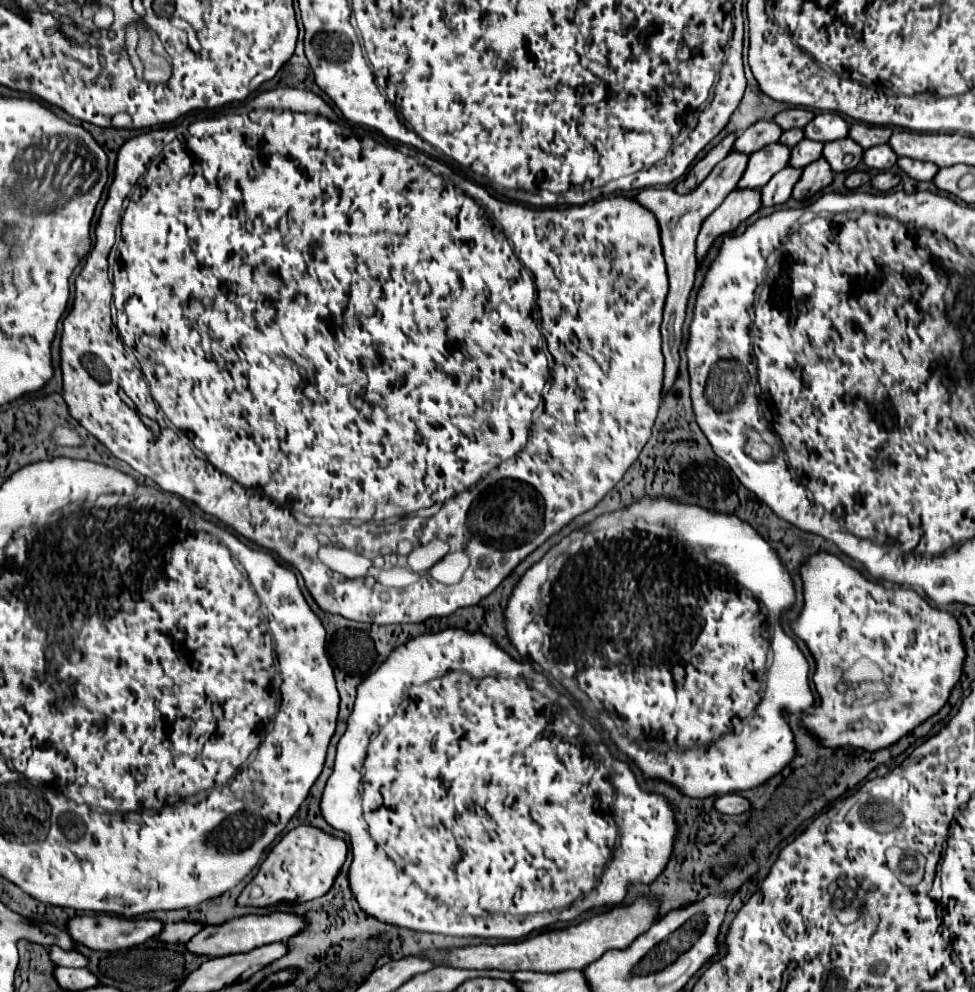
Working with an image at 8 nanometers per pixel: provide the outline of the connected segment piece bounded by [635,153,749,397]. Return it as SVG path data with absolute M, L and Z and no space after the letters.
M729 153L711 173L709 177L689 191L687 195L677 195L673 189L643 189L635 201L649 209L659 223L661 229L661 245L663 255L667 263L669 273L669 295L665 301L665 313L661 323L661 335L663 335L663 355L665 355L665 381L663 381L663 397L673 387L679 371L679 347L683 343L683 323L687 317L687 301L695 283L695 271L697 271L697 259L695 259L695 239L701 229L701 223L725 201L725 197L735 189L737 181L741 179L741 173L747 165L747 155L743 153Z

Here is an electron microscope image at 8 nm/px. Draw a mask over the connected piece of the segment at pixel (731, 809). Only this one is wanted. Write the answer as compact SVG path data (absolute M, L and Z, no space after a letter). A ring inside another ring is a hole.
M735 793L725 795L725 797L717 797L713 805L719 813L727 813L727 815L739 815L739 813L749 811L749 801L735 795Z

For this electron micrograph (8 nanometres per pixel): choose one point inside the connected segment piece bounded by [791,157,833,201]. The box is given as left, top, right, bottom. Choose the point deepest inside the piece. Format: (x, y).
(815, 177)

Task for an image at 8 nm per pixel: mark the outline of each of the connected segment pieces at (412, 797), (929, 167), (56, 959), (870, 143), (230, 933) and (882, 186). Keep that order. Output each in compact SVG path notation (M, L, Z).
M451 627L439 633L425 633L415 637L413 641L407 641L405 645L399 645L377 671L361 681L361 685L357 687L353 715L349 717L345 735L337 745L335 767L331 777L327 779L321 797L321 815L333 829L347 833L347 837L353 837L351 849L357 861L351 863L347 873L349 889L353 891L361 911L369 917L393 927L405 927L419 933L511 941L529 935L533 929L549 927L547 923L541 927L531 925L529 915L551 913L555 909L569 909L575 905L571 913L559 913L561 921L575 921L591 909L621 905L627 899L631 885L651 885L663 873L673 855L673 845L677 837L677 819L667 797L641 789L631 767L611 755L597 727L589 719L583 719L583 715L579 717L579 711L571 703L571 699L567 703L567 697L561 695L551 685L551 681L545 675L537 673L529 663L511 659L503 649L497 647L493 637L481 631L465 631L459 627Z
M901 157L897 161L899 169L903 173L907 173L911 179L915 181L931 181L935 177L935 173L939 171L937 165L933 163L923 163L923 161L913 161L913 159L907 159L907 157Z
M49 947L49 959L55 963L55 965L61 965L61 967L87 967L87 957L83 957L81 953L77 951L65 951L65 949L57 949L57 947Z
M853 123L849 127L849 137L857 145L861 145L863 149L887 143L889 137L891 137L891 133L893 131L889 127L871 127L871 125L863 125L863 123Z
M269 913L269 915L245 915L231 919L217 927L203 927L197 935L193 935L185 947L193 955L207 955L207 957L221 957L221 955L233 955L233 953L249 953L257 947L269 945L273 941L285 941L287 937L293 937L293 933L299 933L305 927L303 917L293 913Z
M879 173L871 179L871 185L877 191L891 191L897 183L899 183L899 177L893 175L893 173Z

